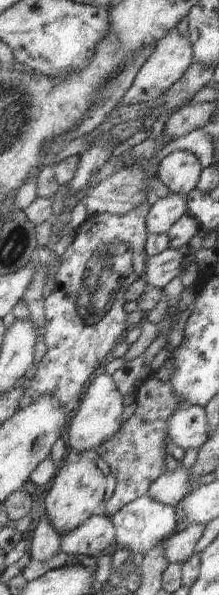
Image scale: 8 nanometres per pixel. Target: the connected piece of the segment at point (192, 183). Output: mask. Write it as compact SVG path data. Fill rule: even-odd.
M186 150L171 152L158 160L156 175L172 193L187 194L195 188L203 169L194 154Z

